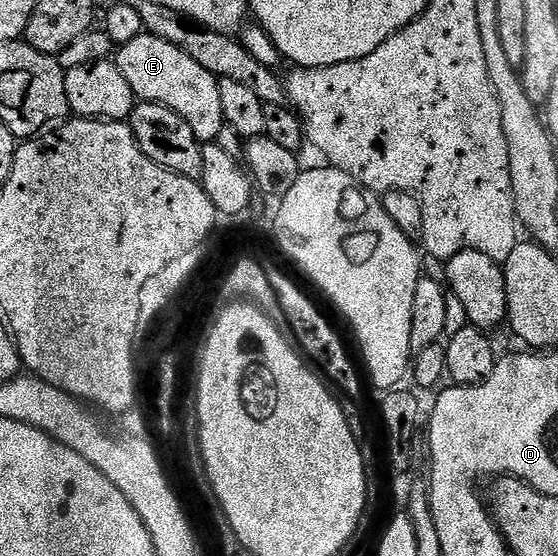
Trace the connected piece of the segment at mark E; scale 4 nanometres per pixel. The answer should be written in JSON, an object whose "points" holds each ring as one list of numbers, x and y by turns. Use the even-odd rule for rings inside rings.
{"points":[[146,33,133,37,133,41,122,44,114,52,113,61,121,69,121,77,129,81,136,100,145,103,165,105,173,109,193,129,200,143,213,143,218,140,221,129,225,126,221,109,221,89,219,79,205,65,197,65,189,53,161,41,161,37]]}

